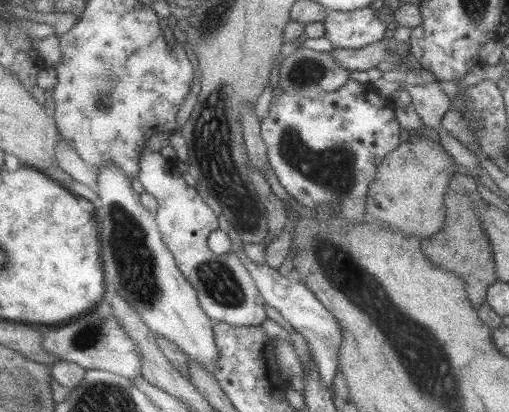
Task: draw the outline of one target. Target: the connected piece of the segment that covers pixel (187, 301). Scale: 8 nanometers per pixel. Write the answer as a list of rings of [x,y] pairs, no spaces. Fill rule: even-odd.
[[[116,162],[106,164],[99,171],[100,219],[103,226],[102,242],[109,289],[116,289],[125,300],[131,301],[156,334],[171,340],[190,357],[196,358],[210,371],[214,371],[220,357],[219,342],[216,341],[215,334],[215,325],[219,320],[210,317],[207,310],[200,305],[199,289],[194,287],[180,269],[175,253],[160,231],[158,217],[144,205],[143,194],[134,189],[132,178]]]

